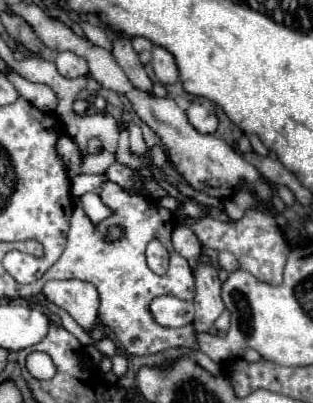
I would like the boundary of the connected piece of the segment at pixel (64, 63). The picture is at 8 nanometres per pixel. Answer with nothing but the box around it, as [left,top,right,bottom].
[55,52,89,78]

